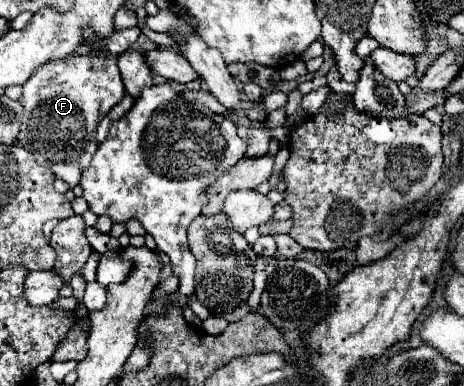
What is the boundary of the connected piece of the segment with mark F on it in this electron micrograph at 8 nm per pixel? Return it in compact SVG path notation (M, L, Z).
M112 53L70 55L64 61L48 61L36 67L18 99L24 107L18 143L28 149L40 165L52 169L56 177L74 187L80 183L80 173L90 165L98 149L96 125L124 95L126 89L116 65L116 55Z

